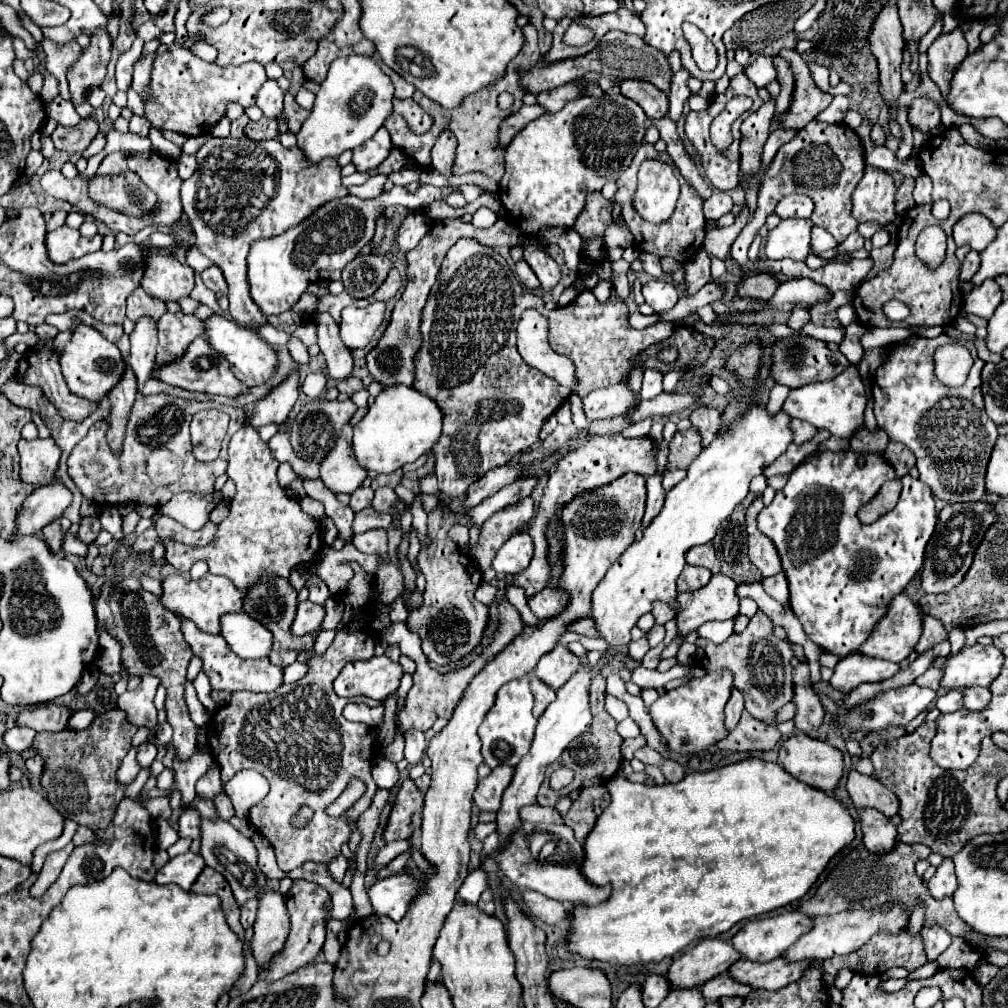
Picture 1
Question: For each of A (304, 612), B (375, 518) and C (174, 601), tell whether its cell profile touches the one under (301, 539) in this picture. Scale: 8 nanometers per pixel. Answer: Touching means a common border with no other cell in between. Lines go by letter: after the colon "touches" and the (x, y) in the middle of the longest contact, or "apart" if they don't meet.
A: apart
B: apart
C: touches (229, 580)

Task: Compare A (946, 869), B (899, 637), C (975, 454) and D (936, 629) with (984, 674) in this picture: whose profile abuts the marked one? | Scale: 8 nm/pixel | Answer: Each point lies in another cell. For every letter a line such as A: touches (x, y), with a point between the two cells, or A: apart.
A: apart
B: apart
C: apart
D: apart

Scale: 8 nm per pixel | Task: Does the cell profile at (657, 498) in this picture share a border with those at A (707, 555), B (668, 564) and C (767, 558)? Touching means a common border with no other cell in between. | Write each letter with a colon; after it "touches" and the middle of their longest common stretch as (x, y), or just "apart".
A: apart
B: touches (660, 510)
C: apart

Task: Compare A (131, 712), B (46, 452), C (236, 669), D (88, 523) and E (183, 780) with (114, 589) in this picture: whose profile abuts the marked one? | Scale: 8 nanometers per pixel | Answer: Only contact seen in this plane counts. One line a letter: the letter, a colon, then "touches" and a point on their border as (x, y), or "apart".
A: touches (152, 675)
B: apart
C: touches (183, 636)
D: apart
E: touches (188, 758)

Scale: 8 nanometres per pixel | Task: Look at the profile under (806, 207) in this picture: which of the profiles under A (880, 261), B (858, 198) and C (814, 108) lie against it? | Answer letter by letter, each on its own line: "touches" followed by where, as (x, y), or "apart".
A: apart
B: apart
C: apart

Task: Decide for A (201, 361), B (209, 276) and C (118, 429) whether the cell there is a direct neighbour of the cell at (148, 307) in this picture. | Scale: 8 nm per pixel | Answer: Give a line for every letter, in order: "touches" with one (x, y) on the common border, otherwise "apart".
A: apart
B: apart
C: apart

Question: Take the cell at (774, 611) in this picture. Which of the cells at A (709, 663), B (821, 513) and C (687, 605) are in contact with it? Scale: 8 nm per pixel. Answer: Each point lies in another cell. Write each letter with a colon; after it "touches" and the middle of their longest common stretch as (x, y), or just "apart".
A: touches (766, 615)
B: touches (804, 631)
C: touches (736, 592)

